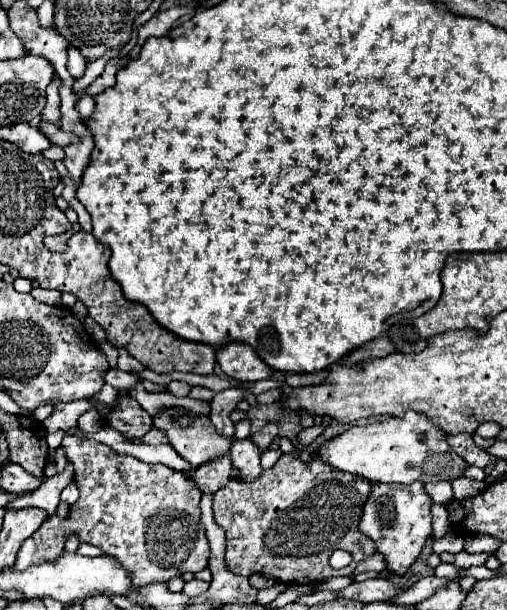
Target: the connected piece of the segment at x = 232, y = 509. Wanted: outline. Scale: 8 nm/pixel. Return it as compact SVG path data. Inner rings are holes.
M283 454L273 468L263 470L261 478L251 484L229 480L213 496L213 516L215 522L225 530L227 538L227 552L225 552L227 570L247 578L253 574L273 574L273 578L285 584L315 584L331 576L349 576L351 570L355 570L355 566L365 556L375 554L373 542L369 542L369 538L365 538L357 530L357 524L361 520L361 510L365 498L369 496L371 486L373 484L365 482L363 478L353 478L349 474L333 470L331 466L325 466L325 462L317 458L317 454L311 454L311 464L301 462L297 456ZM337 548L353 554L351 566L343 570L331 568L329 556Z

